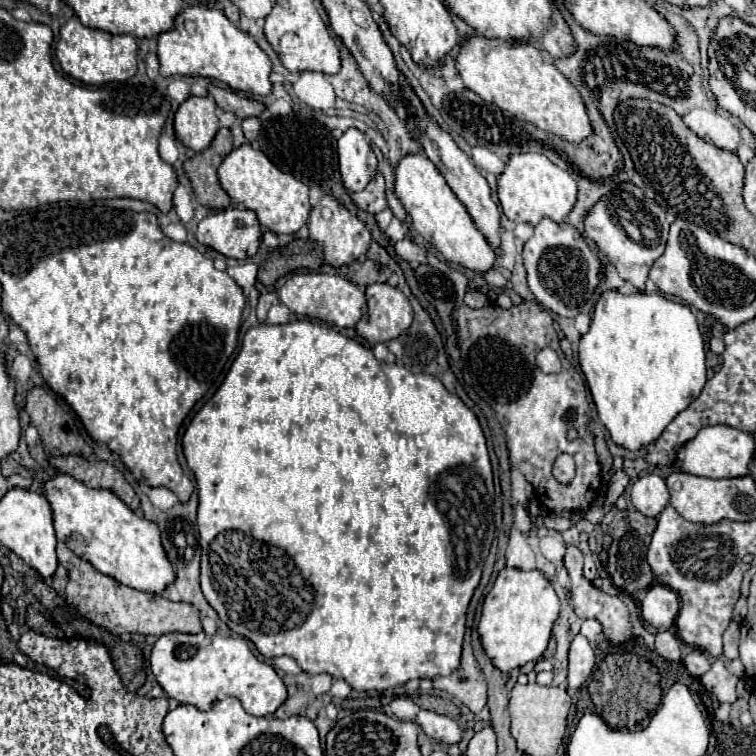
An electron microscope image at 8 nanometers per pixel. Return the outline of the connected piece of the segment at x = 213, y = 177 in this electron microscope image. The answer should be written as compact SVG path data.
M219 128L211 146L183 164L185 174L193 186L195 198L201 206L207 206L211 210L223 210L229 206L229 196L219 184L217 168L223 162L223 156L231 152L231 148L233 138L229 128Z

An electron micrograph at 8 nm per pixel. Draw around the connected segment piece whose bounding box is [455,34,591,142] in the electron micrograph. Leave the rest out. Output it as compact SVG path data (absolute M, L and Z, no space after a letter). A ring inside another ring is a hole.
M483 34L467 36L455 54L455 68L463 84L491 102L537 128L543 128L565 140L583 140L591 134L585 104L571 82L555 68L555 64L529 42L485 38Z

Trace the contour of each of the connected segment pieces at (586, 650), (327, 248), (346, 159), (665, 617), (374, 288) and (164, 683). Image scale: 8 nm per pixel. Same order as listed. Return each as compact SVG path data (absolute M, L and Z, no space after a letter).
M577 634L569 648L569 688L579 688L595 666L595 654L589 640Z
M323 196L319 200L319 204L311 210L307 224L309 224L309 232L311 232L309 238L323 248L325 262L333 268L341 268L343 264L351 264L361 254L365 254L369 250L371 232L355 214L351 214L345 206L341 206L333 196Z
M357 128L343 132L337 140L337 154L341 182L347 192L363 190L377 174L377 156L365 134Z
M653 584L641 600L643 620L655 626L657 630L671 628L677 614L679 614L679 596L663 584Z
M371 284L367 286L365 296L369 318L357 324L357 334L371 346L389 342L409 328L413 310L407 296L399 288L389 284Z
M163 634L151 650L151 672L165 694L179 704L191 704L199 710L209 710L215 700L225 696L237 698L243 708L253 716L273 714L287 698L283 680L277 676L273 666L255 658L247 640L237 636L211 636L199 634Z

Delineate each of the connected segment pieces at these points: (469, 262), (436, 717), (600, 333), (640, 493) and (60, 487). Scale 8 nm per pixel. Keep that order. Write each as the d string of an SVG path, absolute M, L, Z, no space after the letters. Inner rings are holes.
M407 154L399 160L395 168L395 194L411 216L415 232L423 236L435 250L439 250L445 260L461 264L475 274L493 268L497 254L487 244L485 236L475 228L467 208L459 202L443 174L427 156Z
M419 710L415 722L421 726L421 730L427 736L431 736L439 742L445 742L445 744L457 744L463 734L453 718L447 718L447 716L429 712L429 710Z
M607 290L599 296L589 332L579 342L579 364L585 372L587 386L595 400L601 422L611 434L611 440L627 450L637 450L655 442L655 436L699 396L707 380L705 374L705 344L697 326L697 318L687 304L673 302L661 292L621 294Z
M645 474L631 486L631 502L645 516L657 516L667 504L667 486L659 474Z
M57 474L47 480L43 490L53 510L57 538L79 558L91 562L99 572L145 592L163 592L163 588L175 580L175 572L159 540L159 528L137 516L111 490L89 488L67 474Z

